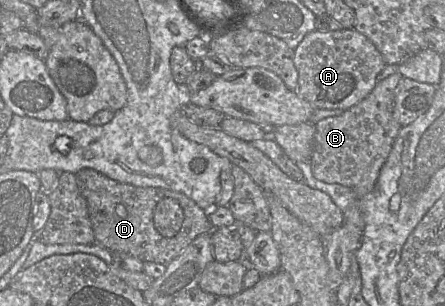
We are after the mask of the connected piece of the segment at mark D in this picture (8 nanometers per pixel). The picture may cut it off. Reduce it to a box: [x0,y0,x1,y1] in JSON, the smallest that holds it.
[75,168,215,265]

